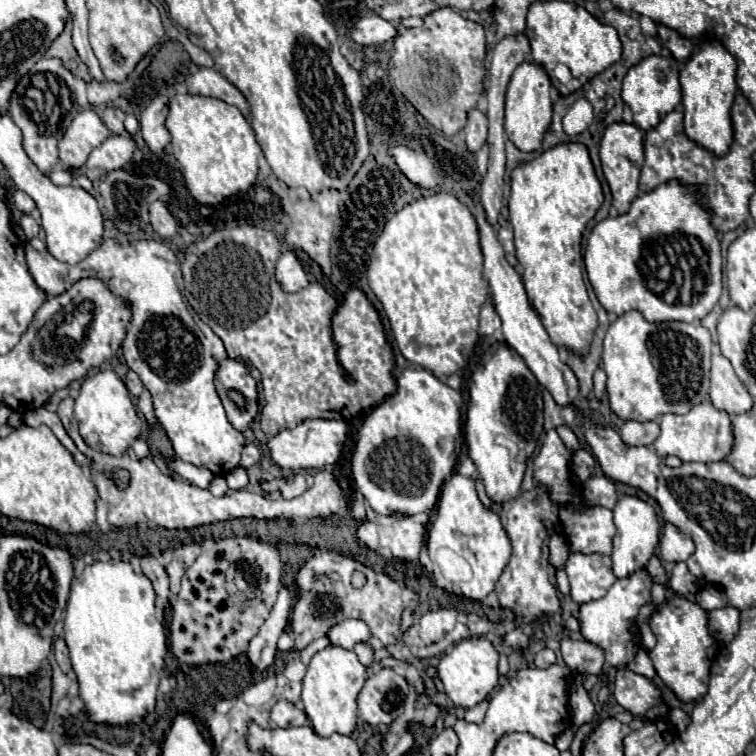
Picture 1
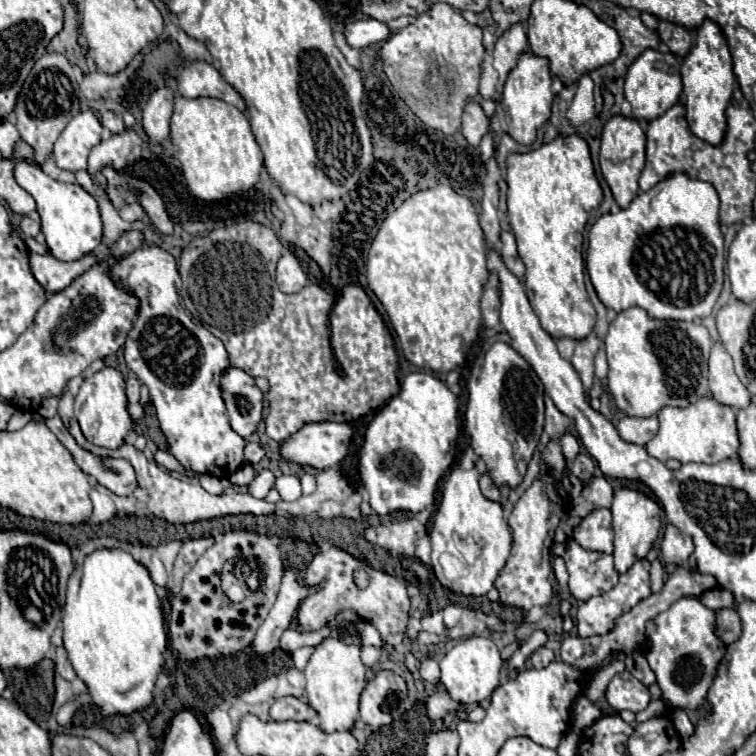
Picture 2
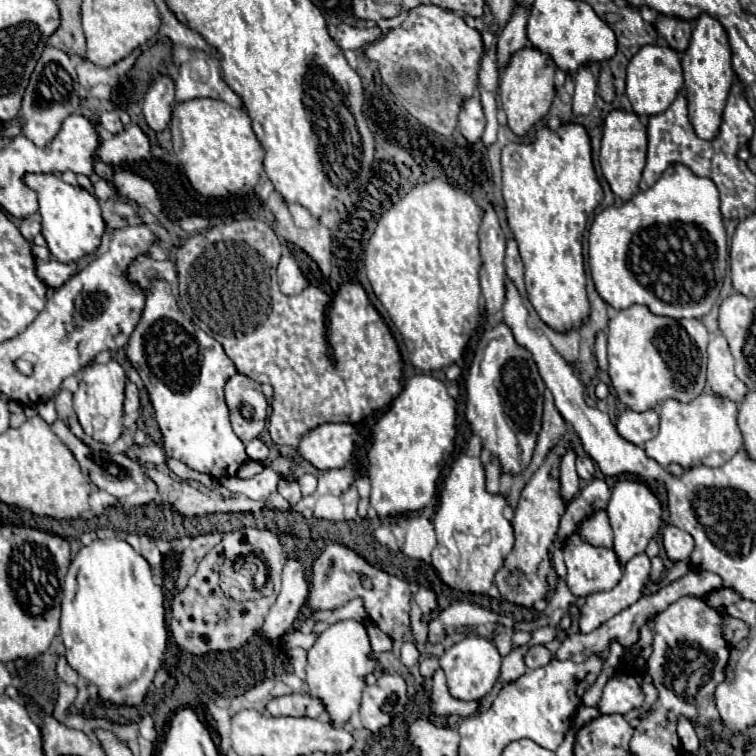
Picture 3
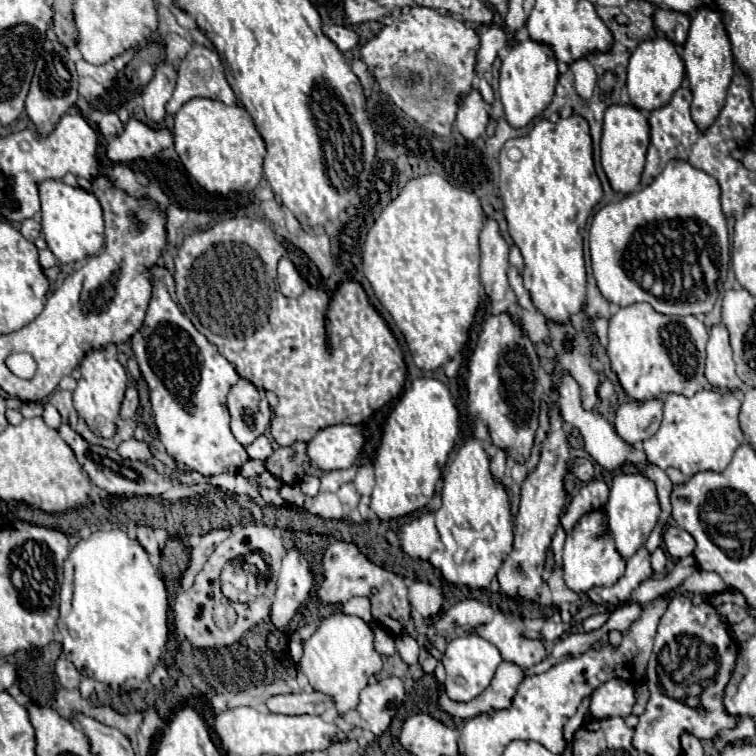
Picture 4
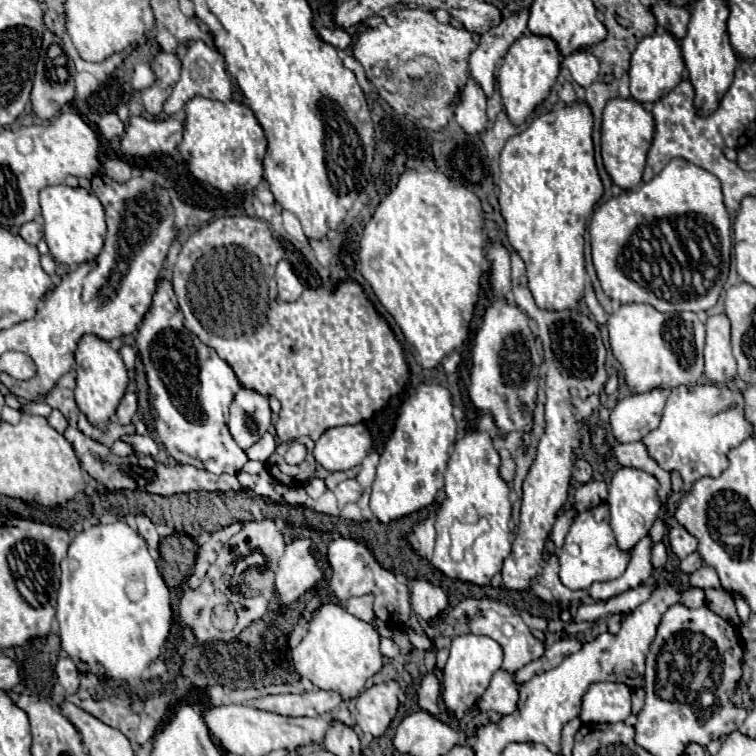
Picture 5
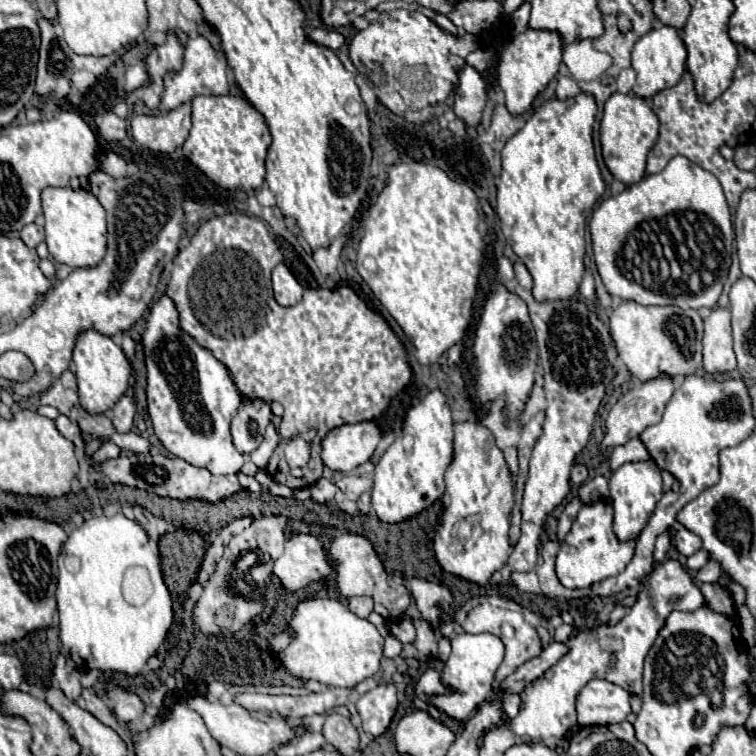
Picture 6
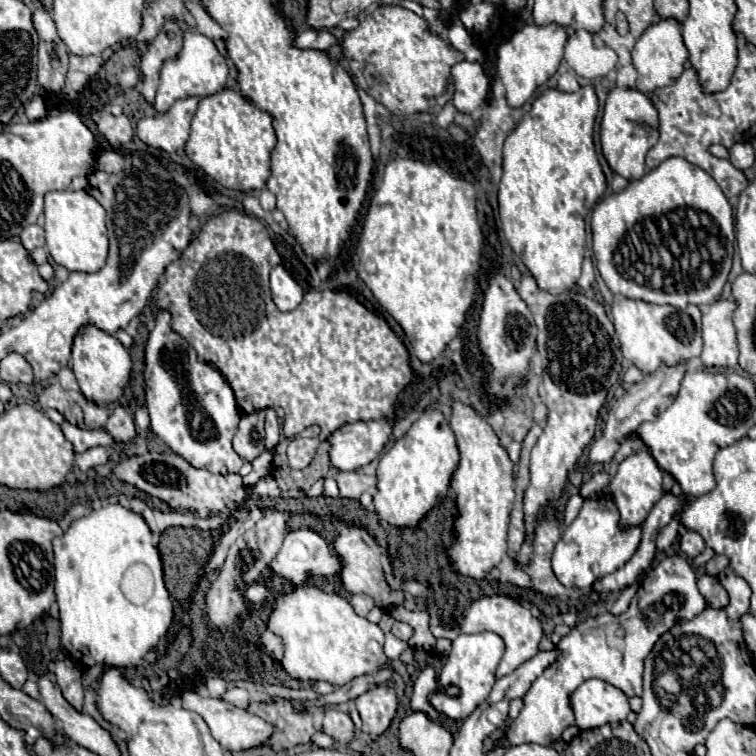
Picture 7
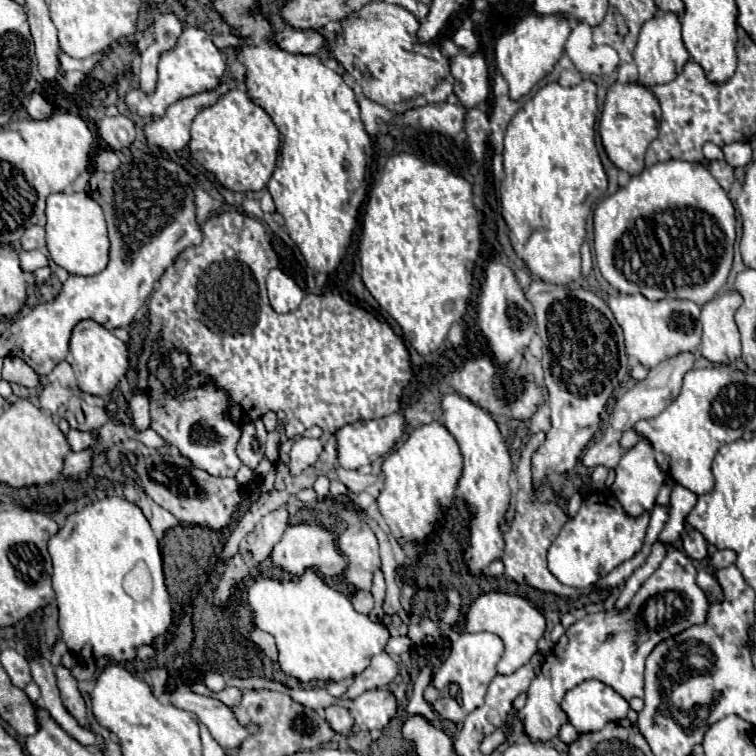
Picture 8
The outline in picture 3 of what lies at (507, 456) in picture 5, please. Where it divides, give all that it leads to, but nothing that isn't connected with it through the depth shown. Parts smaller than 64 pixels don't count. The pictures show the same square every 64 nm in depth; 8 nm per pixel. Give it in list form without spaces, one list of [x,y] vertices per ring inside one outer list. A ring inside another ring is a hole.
[[[492,457],[484,464],[484,472],[486,472],[486,490],[490,494],[498,494],[500,492],[500,463],[497,458]]]

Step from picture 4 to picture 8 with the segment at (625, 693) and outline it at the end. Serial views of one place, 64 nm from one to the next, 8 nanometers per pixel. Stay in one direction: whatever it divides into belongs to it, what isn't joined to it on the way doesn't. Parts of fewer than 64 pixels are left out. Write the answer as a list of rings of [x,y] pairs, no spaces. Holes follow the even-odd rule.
[[[586,680],[572,688],[562,708],[580,734],[596,732],[614,720],[624,720],[630,710],[628,702],[600,680]]]

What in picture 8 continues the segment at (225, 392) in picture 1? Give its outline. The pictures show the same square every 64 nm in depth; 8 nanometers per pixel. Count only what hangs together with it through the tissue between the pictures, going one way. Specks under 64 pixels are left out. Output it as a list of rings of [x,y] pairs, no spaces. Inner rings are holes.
[[[262,418],[252,420],[242,424],[242,436],[236,444],[236,450],[242,464],[246,464],[248,468],[256,468],[258,462],[264,458],[264,444],[266,444],[266,430],[262,424]]]

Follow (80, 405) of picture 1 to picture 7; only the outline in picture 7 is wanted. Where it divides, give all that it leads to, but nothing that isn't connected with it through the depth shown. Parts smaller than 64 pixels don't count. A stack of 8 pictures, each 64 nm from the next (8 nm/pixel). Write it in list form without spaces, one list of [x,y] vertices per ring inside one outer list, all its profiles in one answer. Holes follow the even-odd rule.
[[[82,326],[74,338],[70,368],[76,374],[76,380],[80,384],[82,394],[86,396],[86,400],[106,406],[106,404],[116,402],[122,396],[124,386],[130,380],[132,362],[130,362],[126,348],[120,344],[120,340],[116,336],[106,334],[106,332],[98,330],[96,326]]]

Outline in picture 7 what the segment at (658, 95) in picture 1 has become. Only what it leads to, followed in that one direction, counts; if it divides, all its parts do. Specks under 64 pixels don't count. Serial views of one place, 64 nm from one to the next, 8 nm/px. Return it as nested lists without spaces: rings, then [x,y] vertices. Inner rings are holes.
[[[660,20],[658,24],[652,24],[652,28],[648,28],[644,36],[640,36],[640,40],[632,50],[632,64],[638,70],[636,90],[650,94],[656,88],[674,84],[686,70],[686,62],[688,62],[688,50],[682,42],[680,24],[676,20]]]

